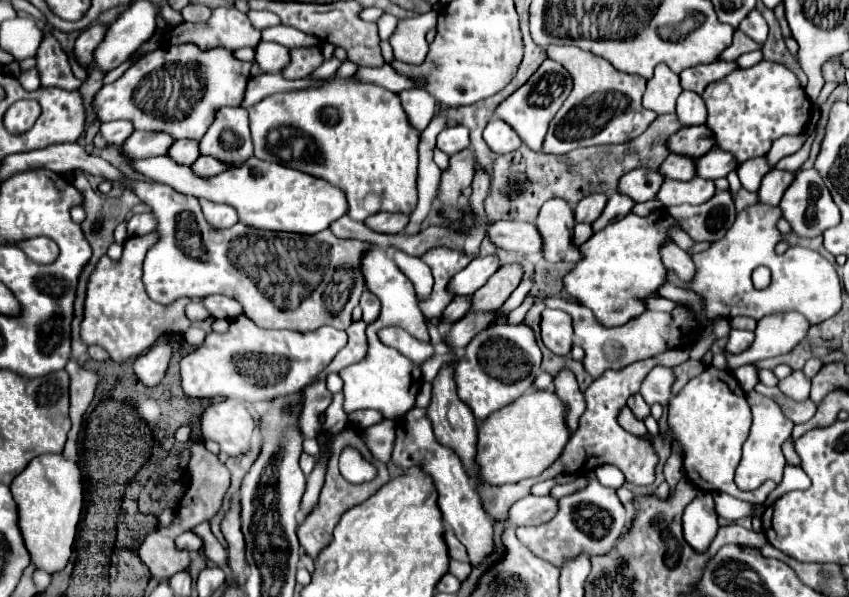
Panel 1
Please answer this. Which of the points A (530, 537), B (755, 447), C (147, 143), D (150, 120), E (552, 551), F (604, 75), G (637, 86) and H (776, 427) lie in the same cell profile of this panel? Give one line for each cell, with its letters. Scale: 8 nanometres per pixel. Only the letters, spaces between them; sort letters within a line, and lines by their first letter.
A E
B H
C
D
F G

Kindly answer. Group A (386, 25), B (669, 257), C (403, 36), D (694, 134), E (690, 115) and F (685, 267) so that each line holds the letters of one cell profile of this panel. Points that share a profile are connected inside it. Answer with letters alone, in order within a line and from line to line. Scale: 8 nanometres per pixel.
A
B F
C
D
E

